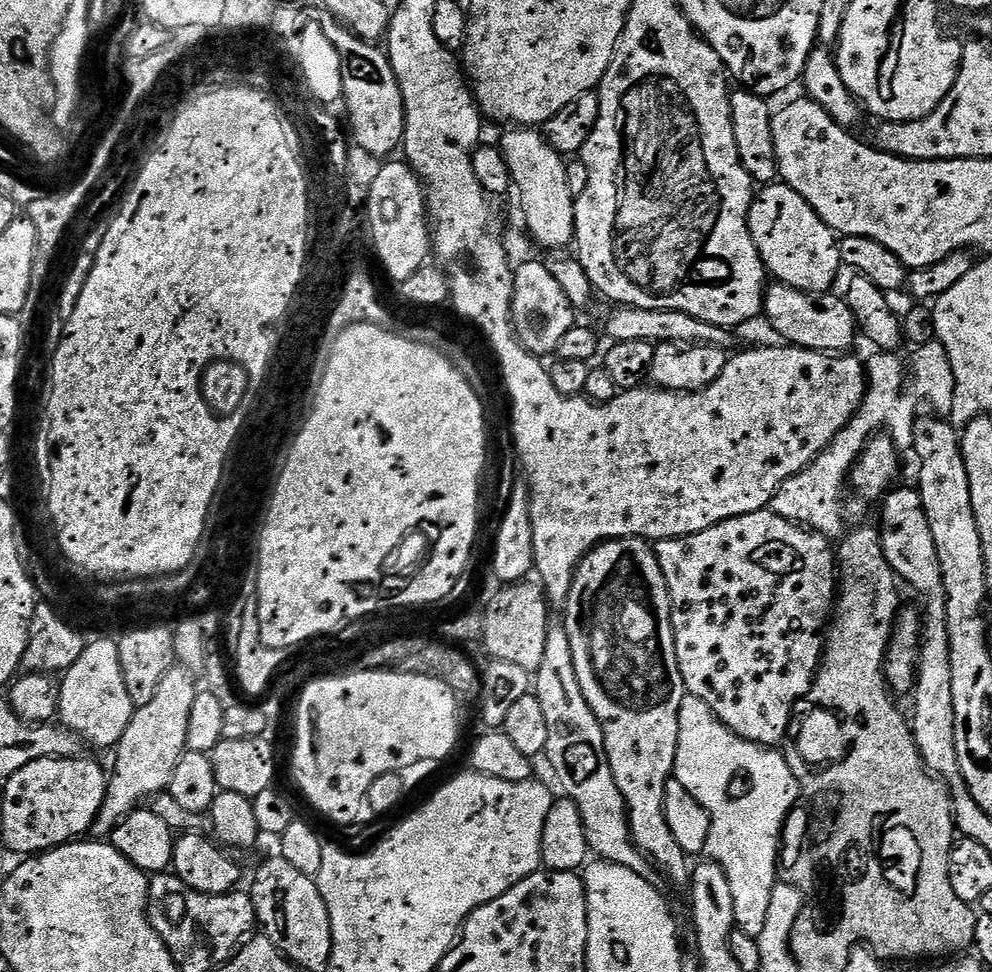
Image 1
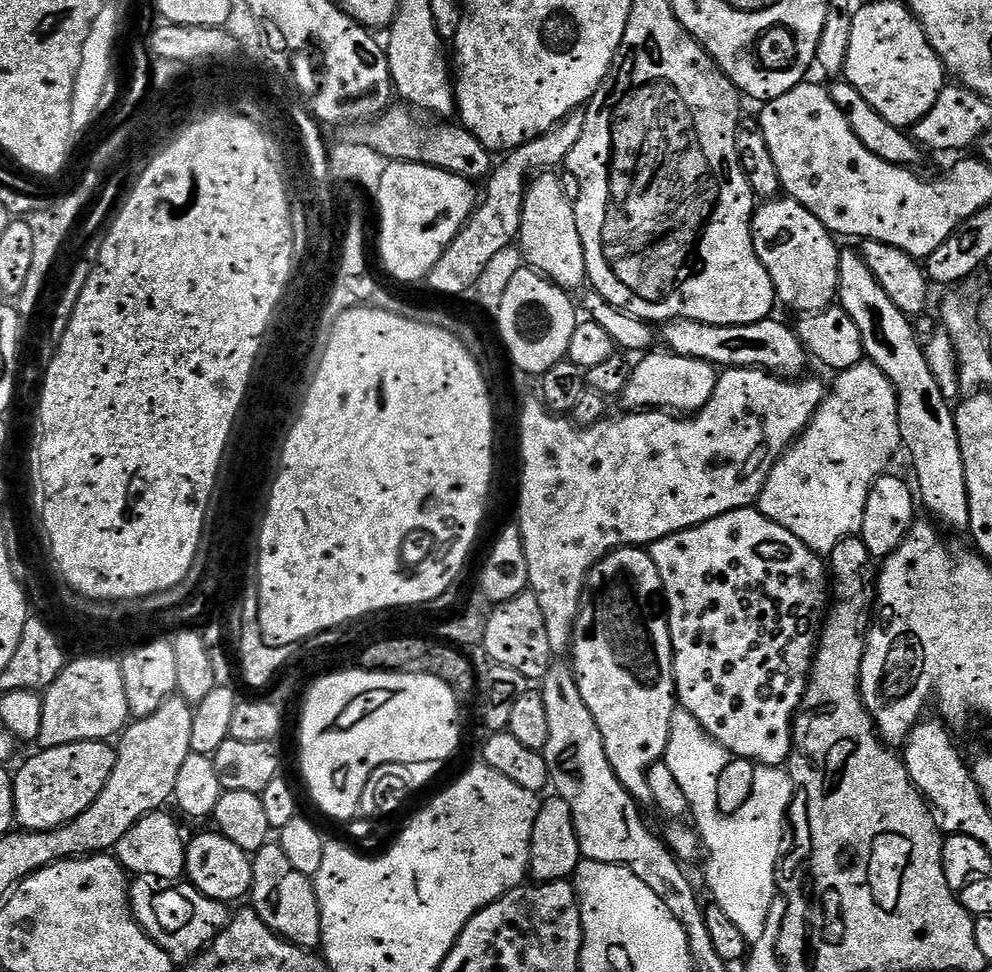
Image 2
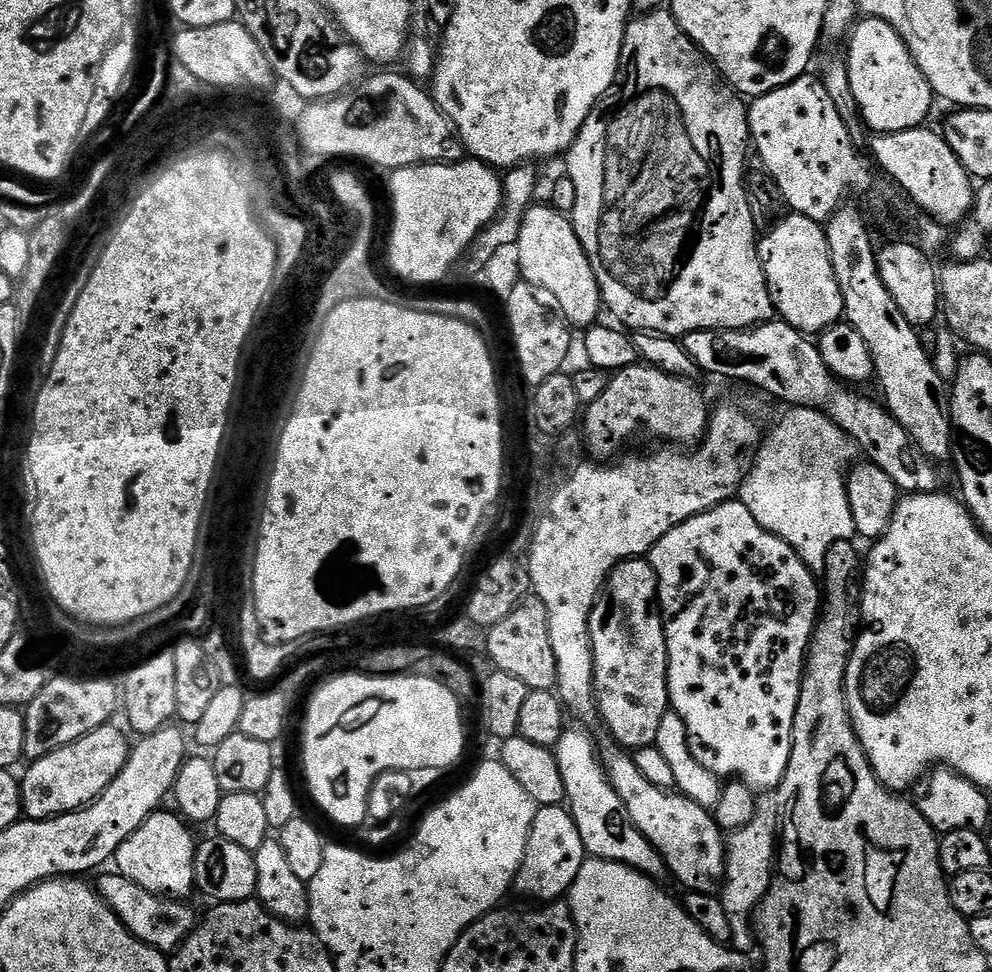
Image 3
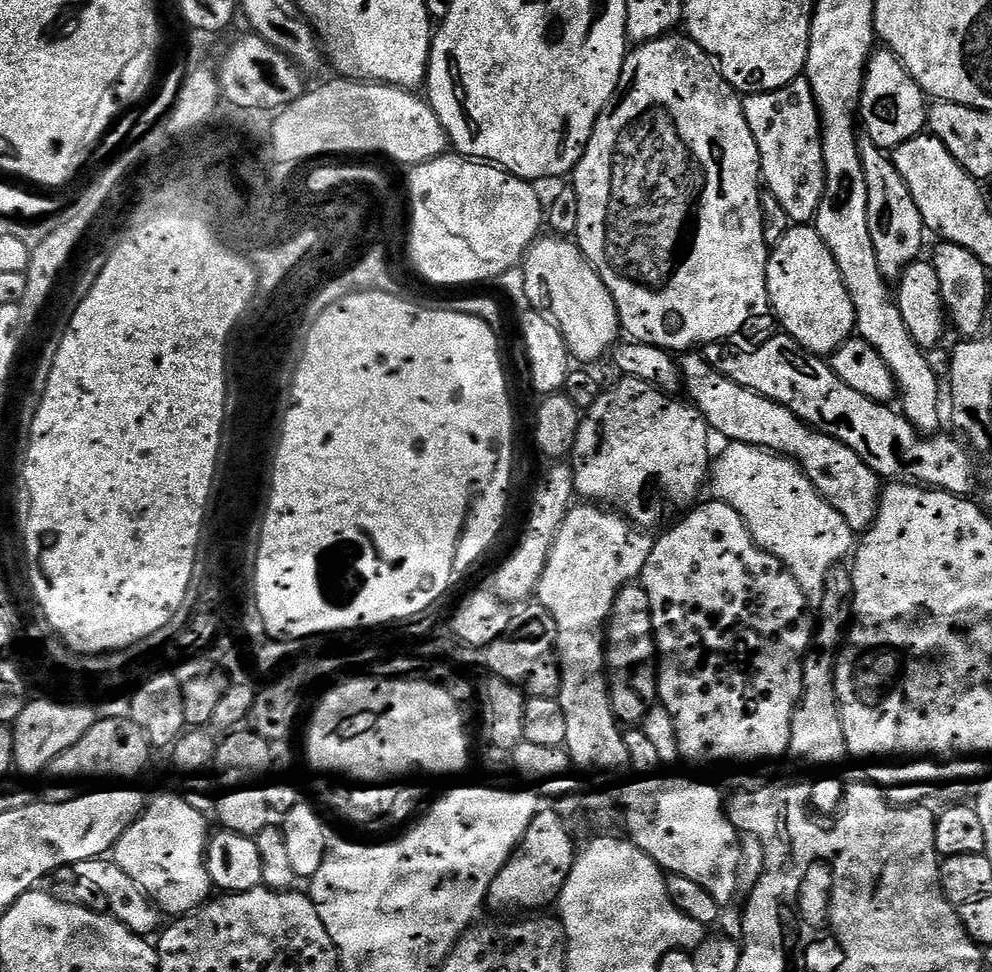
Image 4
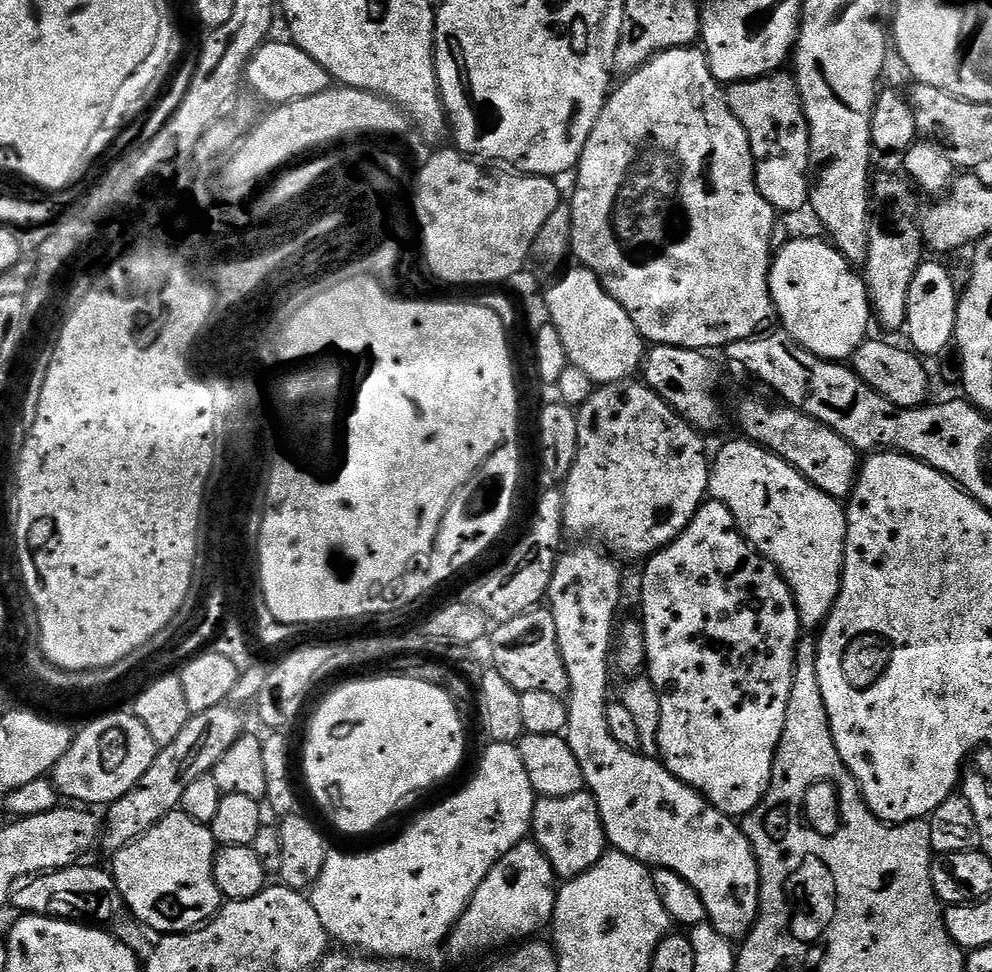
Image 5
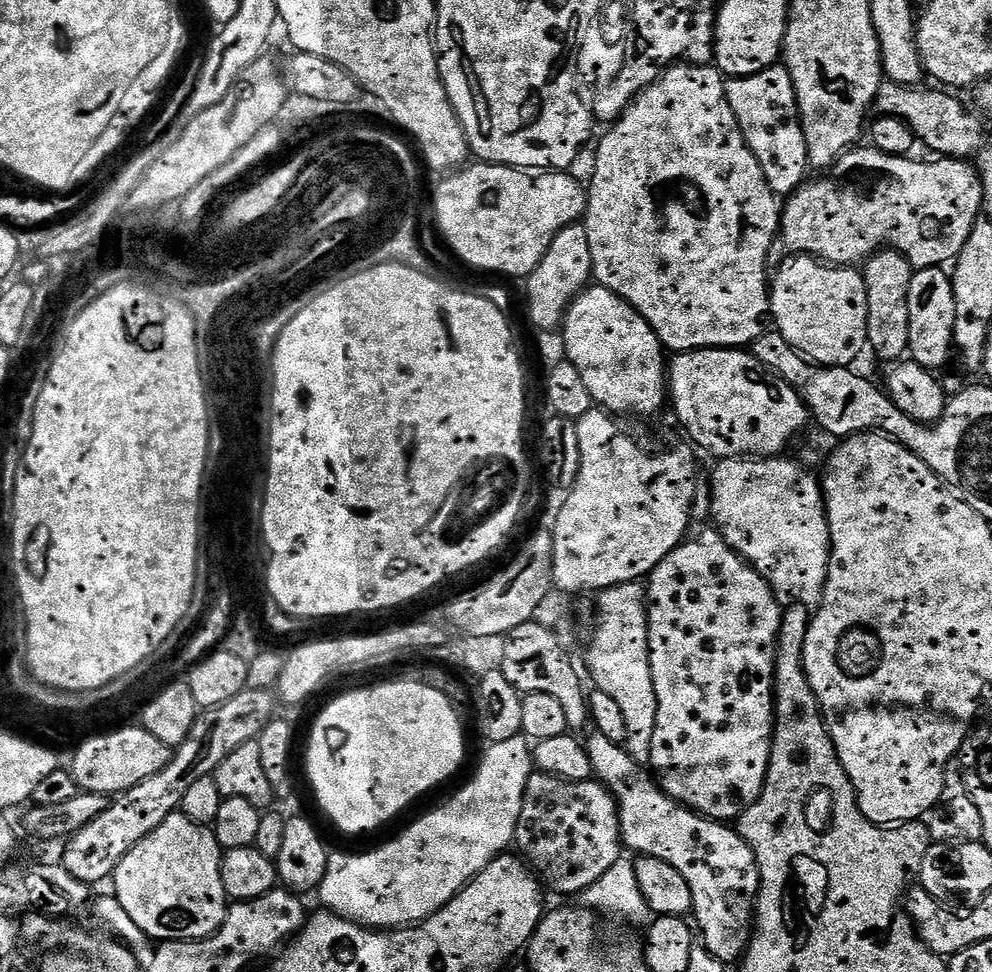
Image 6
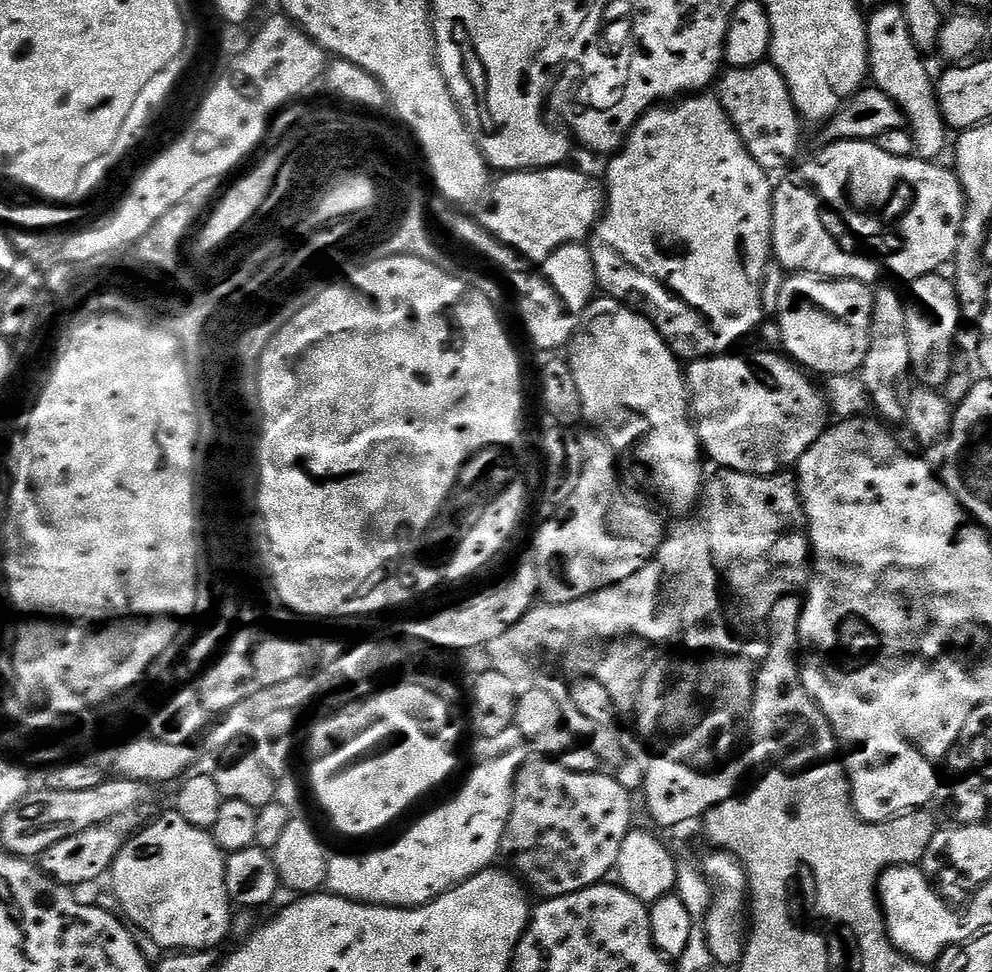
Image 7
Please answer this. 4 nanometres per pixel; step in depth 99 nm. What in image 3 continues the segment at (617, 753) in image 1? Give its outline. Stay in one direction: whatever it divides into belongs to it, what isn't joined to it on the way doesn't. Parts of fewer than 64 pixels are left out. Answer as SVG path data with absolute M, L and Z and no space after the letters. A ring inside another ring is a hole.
M647 559L624 560L608 576L600 598L588 619L594 654L594 682L599 719L608 727L607 735L625 750L655 745L658 726L670 711L668 703L668 651L664 617L660 610L660 587Z

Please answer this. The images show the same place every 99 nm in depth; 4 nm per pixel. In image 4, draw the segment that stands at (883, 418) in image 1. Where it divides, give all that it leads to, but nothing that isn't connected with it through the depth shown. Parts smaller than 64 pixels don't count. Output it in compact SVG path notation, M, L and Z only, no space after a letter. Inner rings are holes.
M732 442L727 447L711 465L711 495L738 510L756 545L777 556L794 574L809 605L819 605L826 574L853 551L854 533L850 526L832 503L820 495L795 459L752 444Z

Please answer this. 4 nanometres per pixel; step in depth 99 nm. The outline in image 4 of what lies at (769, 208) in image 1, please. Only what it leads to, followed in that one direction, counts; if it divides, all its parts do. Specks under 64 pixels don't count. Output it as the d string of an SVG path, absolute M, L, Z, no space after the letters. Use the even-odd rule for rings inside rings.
M789 227L782 242L778 242L771 249L766 270L766 282L768 283L768 302L774 316L776 312L781 326L784 327L781 329L797 340L807 352L831 354L856 332L854 302L850 302L850 294L842 282L838 262L834 262L834 254L830 254L826 242L822 242L815 227Z

